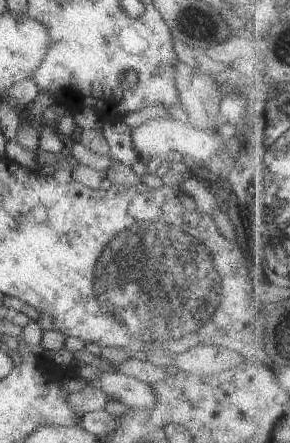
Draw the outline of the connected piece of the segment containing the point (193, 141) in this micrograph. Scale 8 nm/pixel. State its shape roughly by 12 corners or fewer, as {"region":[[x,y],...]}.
{"region":[[170,116],[131,130],[144,159],[171,150],[206,160],[224,142]]}

